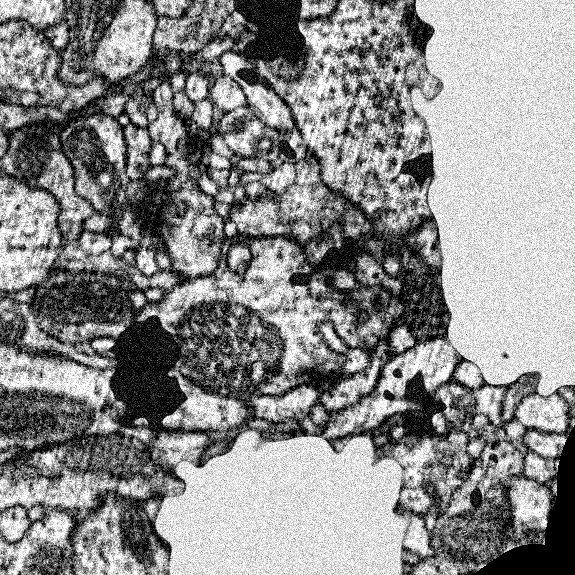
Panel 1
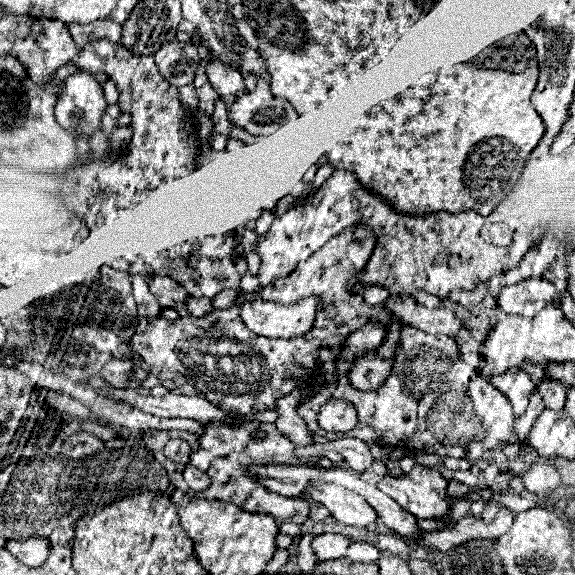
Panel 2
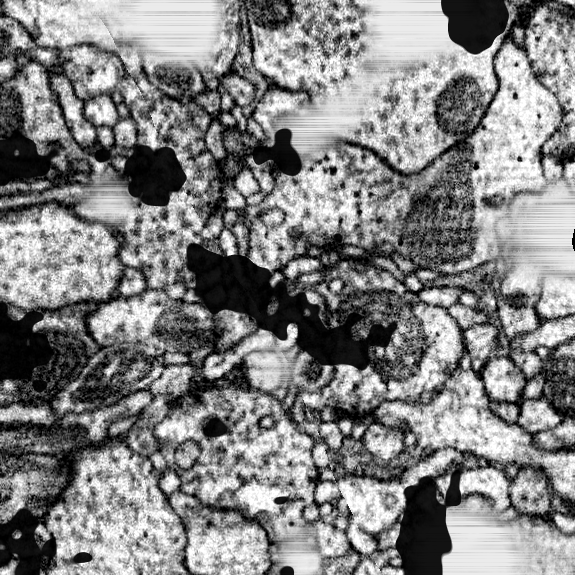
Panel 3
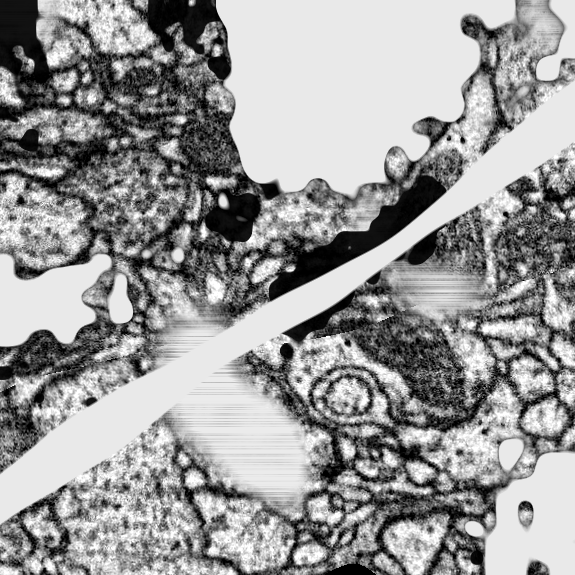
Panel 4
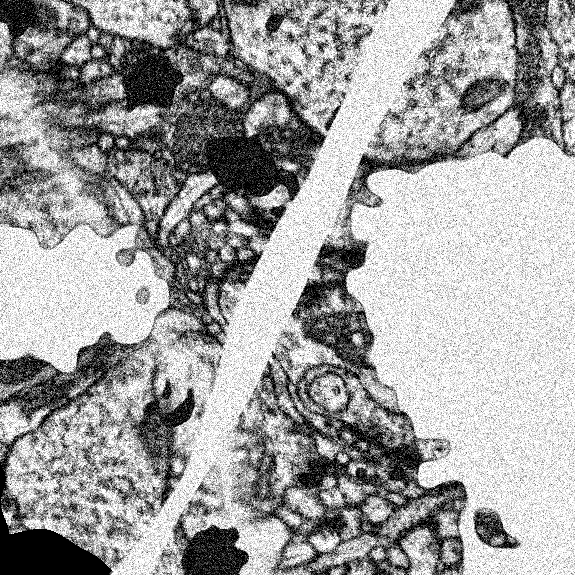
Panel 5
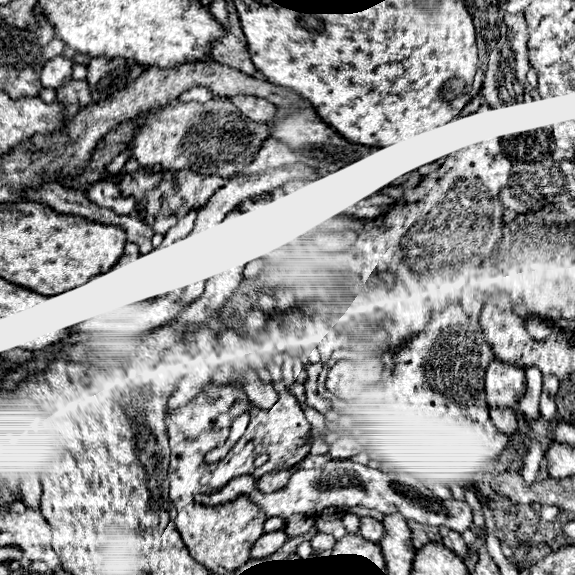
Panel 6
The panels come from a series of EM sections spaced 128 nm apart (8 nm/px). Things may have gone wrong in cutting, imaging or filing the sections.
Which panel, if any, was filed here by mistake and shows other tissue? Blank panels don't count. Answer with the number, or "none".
none

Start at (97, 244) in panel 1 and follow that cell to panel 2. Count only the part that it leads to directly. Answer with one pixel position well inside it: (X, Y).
(121, 283)

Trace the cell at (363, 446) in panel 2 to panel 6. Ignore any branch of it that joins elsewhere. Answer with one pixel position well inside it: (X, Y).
(343, 447)

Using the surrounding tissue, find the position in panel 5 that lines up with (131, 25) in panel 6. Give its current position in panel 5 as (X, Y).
(143, 9)

